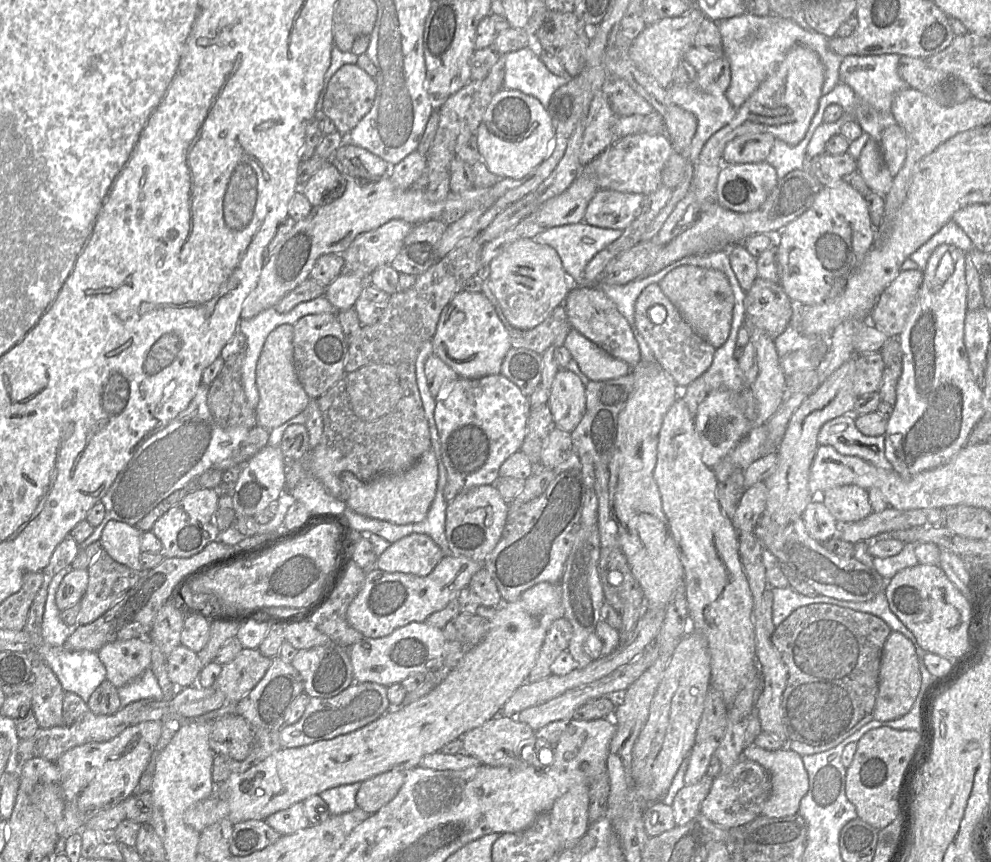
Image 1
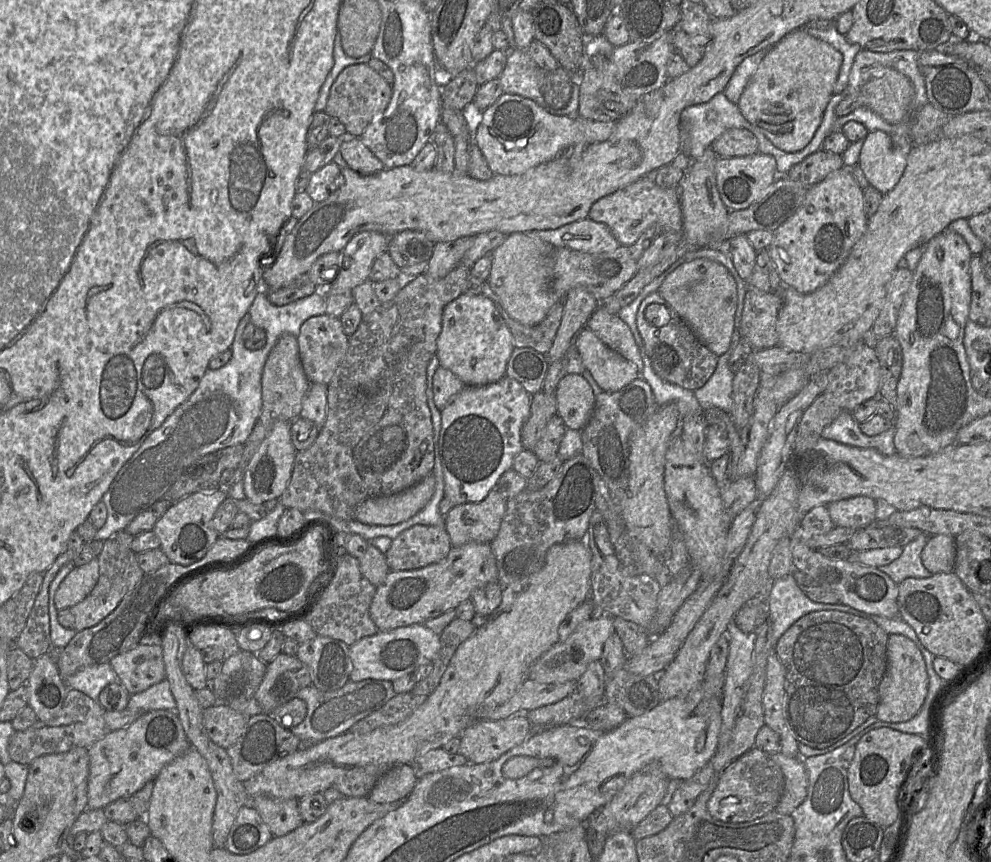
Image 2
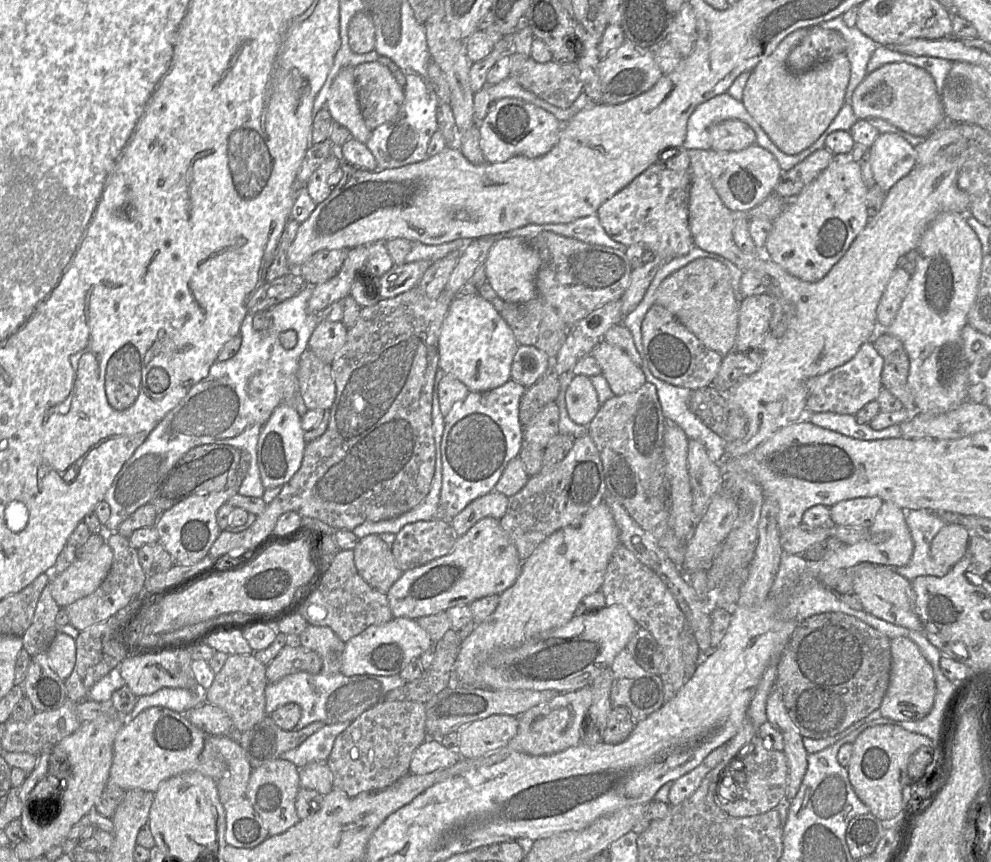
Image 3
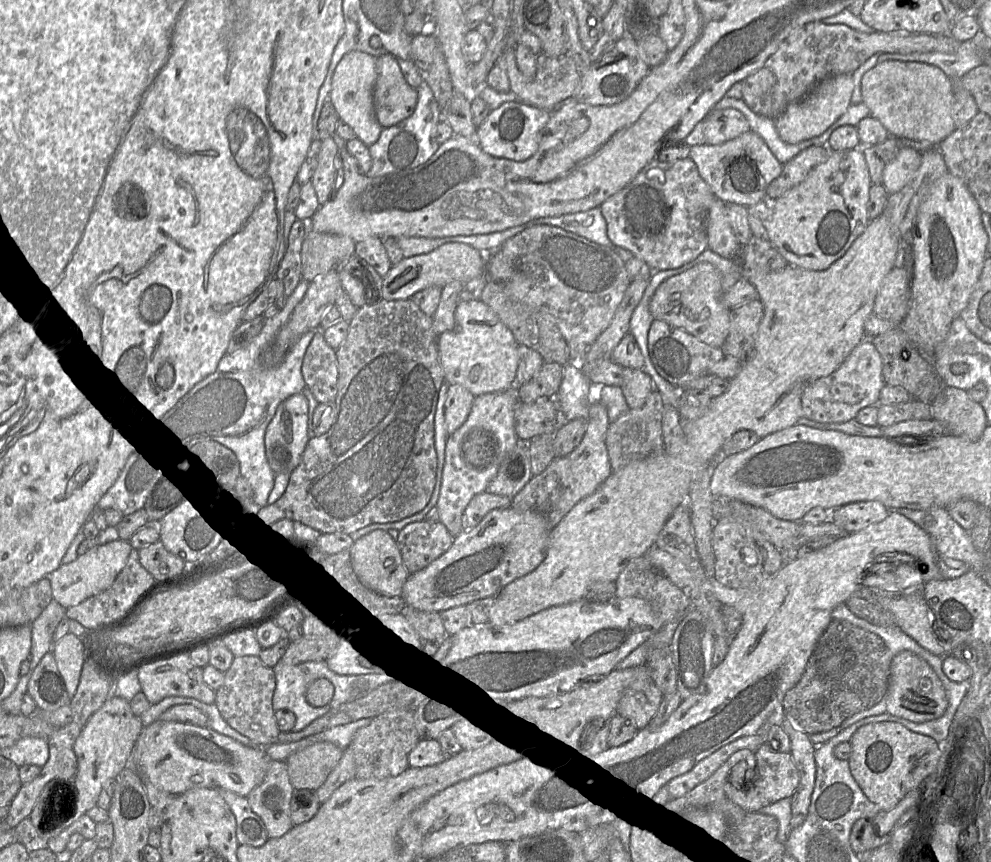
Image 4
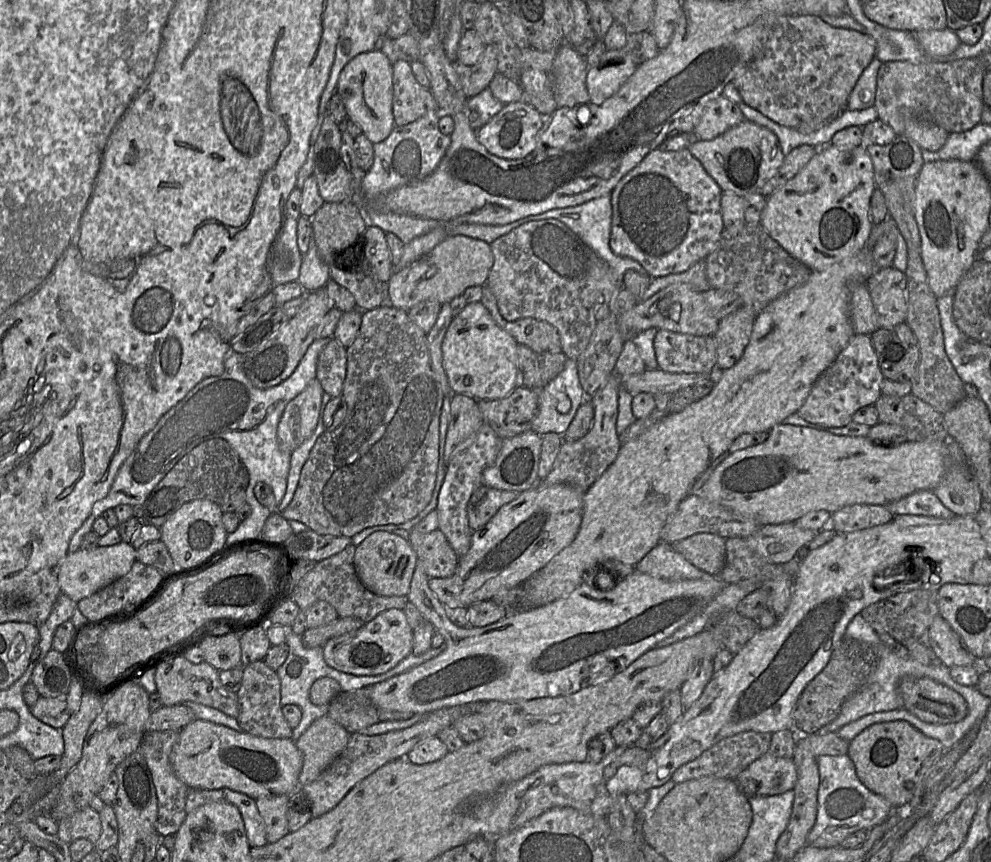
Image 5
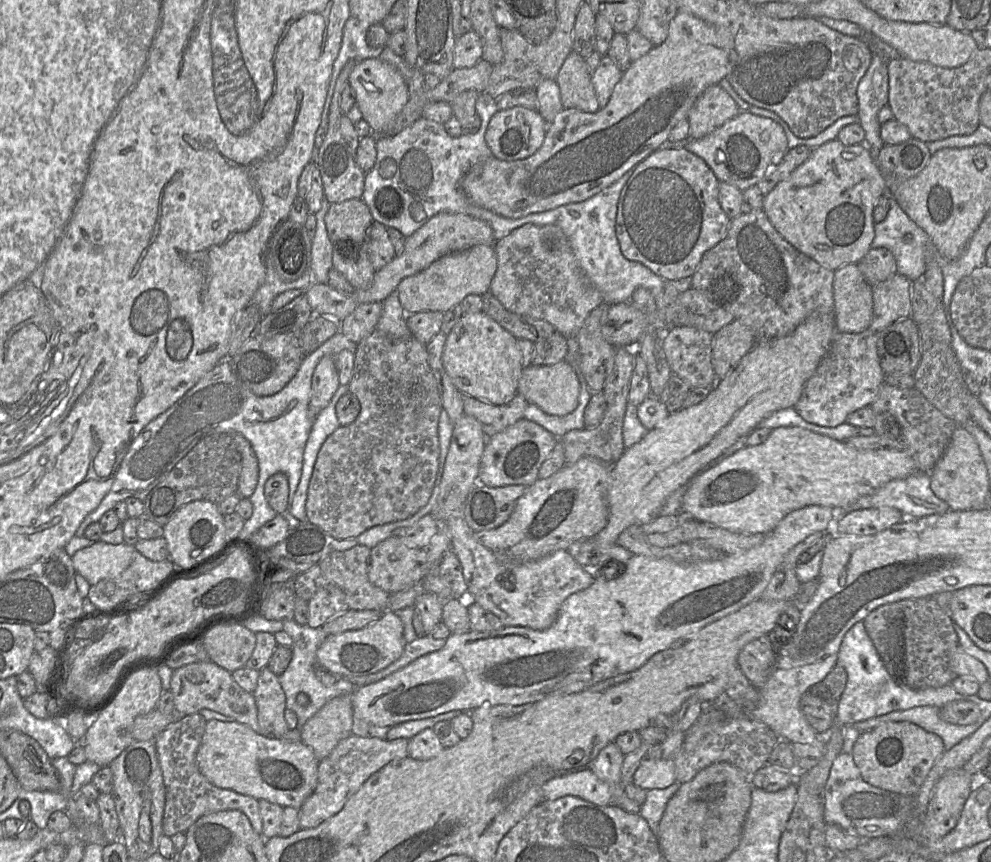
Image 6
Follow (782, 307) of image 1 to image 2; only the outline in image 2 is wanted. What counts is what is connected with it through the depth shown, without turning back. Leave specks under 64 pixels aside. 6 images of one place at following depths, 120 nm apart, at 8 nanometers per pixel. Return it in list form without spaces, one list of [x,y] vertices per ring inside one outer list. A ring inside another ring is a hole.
[[[748,287],[739,333],[755,350],[761,350],[778,345],[776,324],[782,305],[779,292],[763,292]]]

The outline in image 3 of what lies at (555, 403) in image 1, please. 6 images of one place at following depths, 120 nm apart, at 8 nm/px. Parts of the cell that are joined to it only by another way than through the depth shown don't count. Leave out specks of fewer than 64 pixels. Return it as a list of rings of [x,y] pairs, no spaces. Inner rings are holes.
[[[575,375],[569,383],[566,395],[569,417],[579,425],[588,426],[599,411],[601,404],[590,377]]]

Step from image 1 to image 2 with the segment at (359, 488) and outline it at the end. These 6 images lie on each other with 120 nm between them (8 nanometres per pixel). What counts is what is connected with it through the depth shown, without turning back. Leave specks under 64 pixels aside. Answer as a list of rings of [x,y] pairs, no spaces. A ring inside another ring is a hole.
[[[431,473],[400,493],[365,500],[358,506],[354,519],[369,525],[399,524],[422,510],[433,496],[434,490],[435,478]]]

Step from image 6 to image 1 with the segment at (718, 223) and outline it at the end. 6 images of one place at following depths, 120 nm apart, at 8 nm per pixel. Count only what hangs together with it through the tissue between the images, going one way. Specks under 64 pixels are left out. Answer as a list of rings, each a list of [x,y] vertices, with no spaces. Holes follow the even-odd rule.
[[[599,189],[589,201],[584,222],[601,228],[624,230],[638,216],[645,196]]]

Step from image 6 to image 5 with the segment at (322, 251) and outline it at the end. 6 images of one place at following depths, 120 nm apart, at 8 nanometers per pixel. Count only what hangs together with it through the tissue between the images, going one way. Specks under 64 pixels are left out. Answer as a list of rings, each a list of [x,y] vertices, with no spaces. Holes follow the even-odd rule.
[[[311,238],[309,249],[303,256],[298,282],[304,291],[312,292],[326,286],[330,279],[329,266],[321,259],[317,246]]]

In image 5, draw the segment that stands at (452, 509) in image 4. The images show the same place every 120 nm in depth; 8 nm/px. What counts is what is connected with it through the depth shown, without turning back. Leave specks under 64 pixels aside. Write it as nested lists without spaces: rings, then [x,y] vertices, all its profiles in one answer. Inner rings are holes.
[[[483,423],[480,429],[471,437],[461,442],[452,452],[447,463],[445,478],[442,483],[437,503],[438,528],[457,556],[464,556],[470,546],[472,532],[467,516],[467,506],[473,492],[482,484],[483,471],[492,465],[501,449],[502,439],[497,436],[492,427]]]

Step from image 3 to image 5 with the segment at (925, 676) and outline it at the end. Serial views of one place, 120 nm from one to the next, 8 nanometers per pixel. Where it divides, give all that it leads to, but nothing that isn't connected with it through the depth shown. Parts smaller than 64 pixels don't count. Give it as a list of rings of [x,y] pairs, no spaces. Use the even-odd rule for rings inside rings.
[[[904,676],[899,690],[904,708],[921,720],[932,724],[948,724],[963,720],[968,714],[965,698],[929,677]]]

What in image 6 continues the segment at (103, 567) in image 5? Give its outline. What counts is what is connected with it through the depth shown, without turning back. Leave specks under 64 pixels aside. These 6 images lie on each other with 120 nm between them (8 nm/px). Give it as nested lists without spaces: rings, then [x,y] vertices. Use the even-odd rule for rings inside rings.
[[[95,541],[74,553],[72,563],[77,574],[93,586],[119,576],[133,560],[135,546]]]

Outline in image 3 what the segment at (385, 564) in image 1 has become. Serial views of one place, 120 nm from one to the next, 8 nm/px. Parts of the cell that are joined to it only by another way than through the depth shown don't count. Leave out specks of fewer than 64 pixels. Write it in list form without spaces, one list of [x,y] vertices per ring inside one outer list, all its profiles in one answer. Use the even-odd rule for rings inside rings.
[[[417,521],[400,529],[391,551],[397,566],[405,572],[447,555],[456,539],[457,535],[448,521]]]

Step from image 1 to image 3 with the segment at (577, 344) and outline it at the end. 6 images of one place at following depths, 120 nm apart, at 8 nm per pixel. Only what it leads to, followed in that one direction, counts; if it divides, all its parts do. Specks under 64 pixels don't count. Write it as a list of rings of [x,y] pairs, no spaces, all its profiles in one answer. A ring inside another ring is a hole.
[[[605,340],[595,346],[591,355],[599,363],[602,375],[617,396],[635,392],[647,382],[642,368],[626,352]]]

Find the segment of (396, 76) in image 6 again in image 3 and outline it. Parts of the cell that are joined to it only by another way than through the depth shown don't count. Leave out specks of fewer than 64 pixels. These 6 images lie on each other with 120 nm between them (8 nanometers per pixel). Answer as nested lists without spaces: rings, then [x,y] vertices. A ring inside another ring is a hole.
[[[345,67],[339,71],[331,84],[326,108],[333,121],[348,129],[350,138],[366,144],[372,131],[366,126],[361,114],[354,67]]]

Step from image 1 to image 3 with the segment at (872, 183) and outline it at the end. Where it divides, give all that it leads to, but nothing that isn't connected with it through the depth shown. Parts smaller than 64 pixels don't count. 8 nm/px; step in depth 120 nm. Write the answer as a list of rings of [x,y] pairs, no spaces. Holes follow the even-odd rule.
[[[880,133],[868,152],[875,183],[885,192],[917,165],[914,147],[897,134]]]

